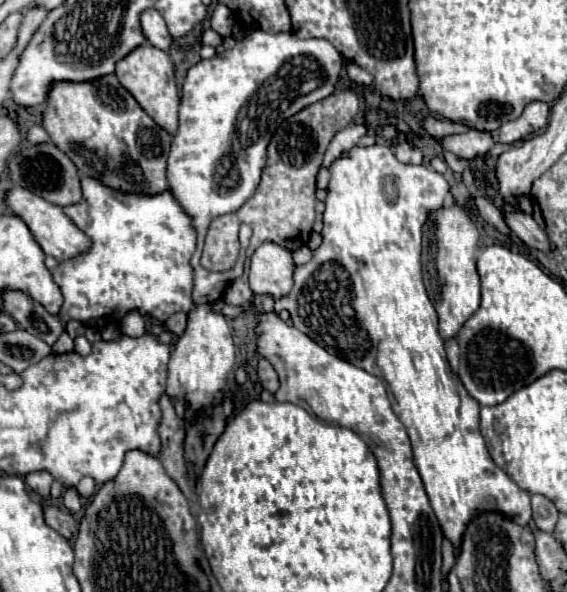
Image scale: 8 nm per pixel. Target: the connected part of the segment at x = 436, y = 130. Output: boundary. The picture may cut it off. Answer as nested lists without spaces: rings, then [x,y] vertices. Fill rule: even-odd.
[[[425,116],[423,118],[423,128],[425,128],[425,134],[431,136],[433,140],[437,140],[437,142],[441,142],[447,136],[463,134],[463,132],[469,130],[469,126],[465,126],[463,122],[451,122],[451,120],[437,118],[437,116]]]

